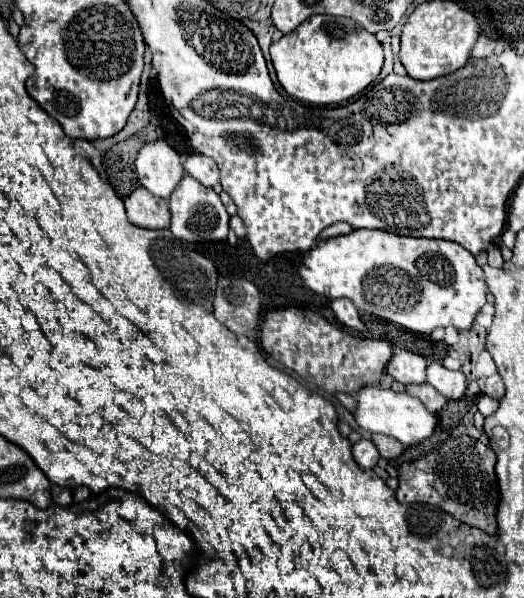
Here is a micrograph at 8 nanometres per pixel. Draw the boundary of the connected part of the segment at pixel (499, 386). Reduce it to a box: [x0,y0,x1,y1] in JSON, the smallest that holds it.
[482,374,504,400]

